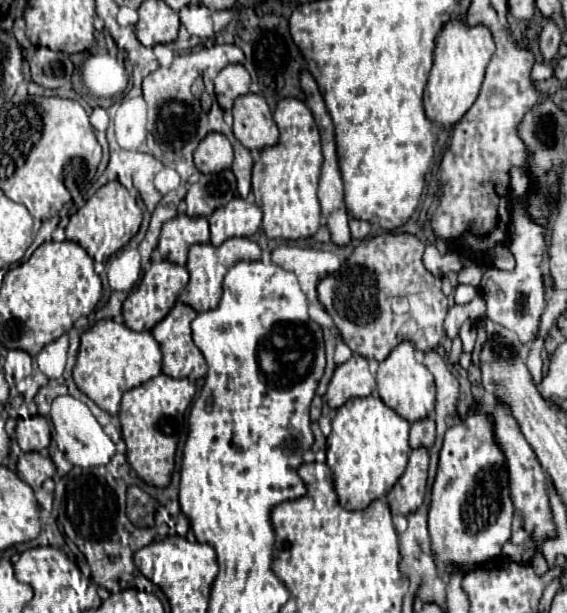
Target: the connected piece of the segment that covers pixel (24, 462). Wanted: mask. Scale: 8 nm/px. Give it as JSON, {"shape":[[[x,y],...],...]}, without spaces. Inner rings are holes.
{"shape":[[[26,452],[18,458],[18,476],[34,490],[38,490],[46,478],[54,476],[54,472],[56,466],[46,452]]]}

